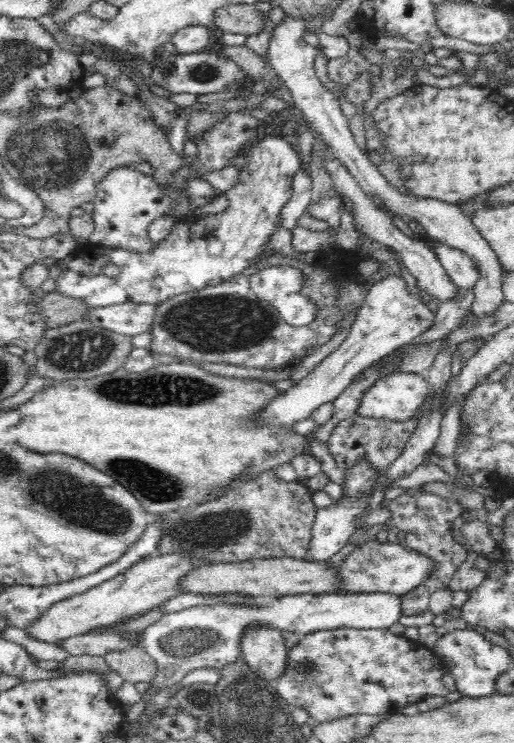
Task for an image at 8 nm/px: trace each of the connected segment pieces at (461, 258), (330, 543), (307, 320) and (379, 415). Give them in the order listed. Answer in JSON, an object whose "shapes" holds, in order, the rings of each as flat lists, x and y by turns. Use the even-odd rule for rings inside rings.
{"shapes":[[[431,237,425,238,428,247,436,253,438,261,446,270,452,283,462,291,473,291,479,278,479,271,470,256,461,250,450,248,443,242,433,240]],[[367,460,356,462,352,468,344,470,344,473,343,495,336,500,336,504,332,502,332,505,328,506,328,508,317,509,312,527,310,550,305,556,308,562,325,562,326,560,330,560,332,556,336,556,349,543,350,537,358,529,354,521,366,512,372,495,372,486,380,474,380,472,375,471,375,468,372,468,372,465]],[[286,265,267,267,257,271,250,277,249,284,255,298,274,307,276,312,282,317,282,321,294,328,304,327,314,322,314,318,316,318,315,316,320,310,318,305,314,304,314,301,310,301,302,293,302,290,304,290,304,275,299,269]],[[398,372,388,374,376,380,364,394,357,414,373,417,374,419,388,419,396,422,406,422,418,415,425,404,426,398,431,394,430,384,420,373]]]}

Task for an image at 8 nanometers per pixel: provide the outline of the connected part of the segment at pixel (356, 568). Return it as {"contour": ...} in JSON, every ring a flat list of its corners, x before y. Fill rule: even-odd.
{"contour":[[395,541,386,544,368,542,356,547,339,566,339,590,346,592,387,592,403,595,413,591,433,571,433,560,416,551,410,551]]}

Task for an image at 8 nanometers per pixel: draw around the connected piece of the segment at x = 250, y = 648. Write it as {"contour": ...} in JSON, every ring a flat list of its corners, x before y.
{"contour":[[250,626,240,650,247,665,262,679,274,680,286,672,288,652,282,633,269,626]]}

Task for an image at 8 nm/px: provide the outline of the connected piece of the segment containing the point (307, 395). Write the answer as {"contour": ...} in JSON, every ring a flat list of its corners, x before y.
{"contour":[[388,276,376,282,364,298,357,320,344,343,317,364,306,377,271,401,263,411,262,423,291,426,310,417,322,404,333,402,341,396,364,368,389,356,390,352,408,346,414,338,428,332,434,320,434,312,408,292,406,280,401,276]]}

